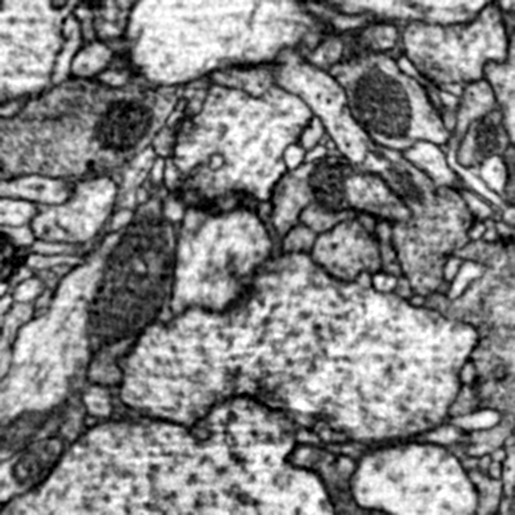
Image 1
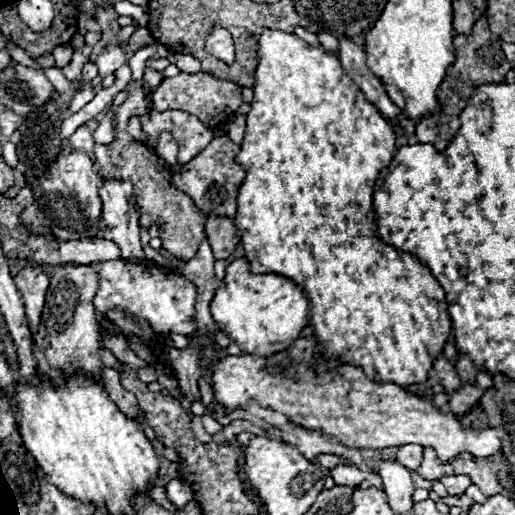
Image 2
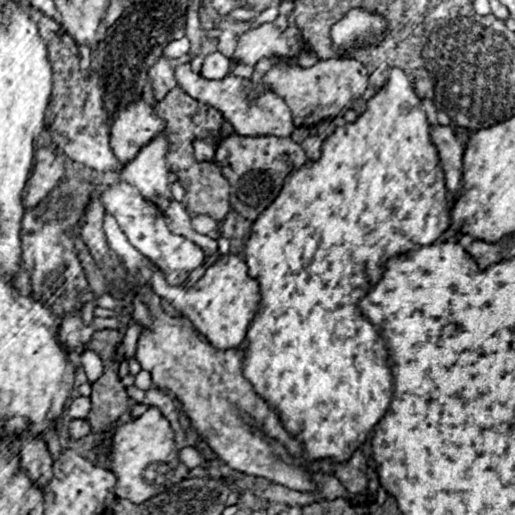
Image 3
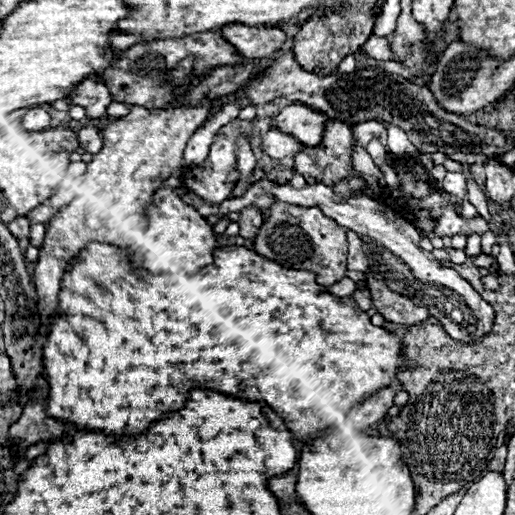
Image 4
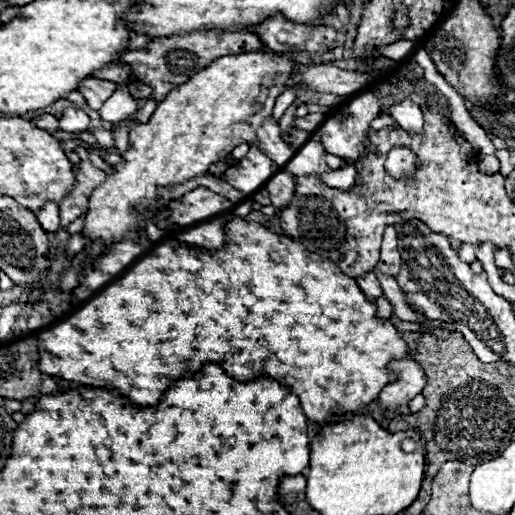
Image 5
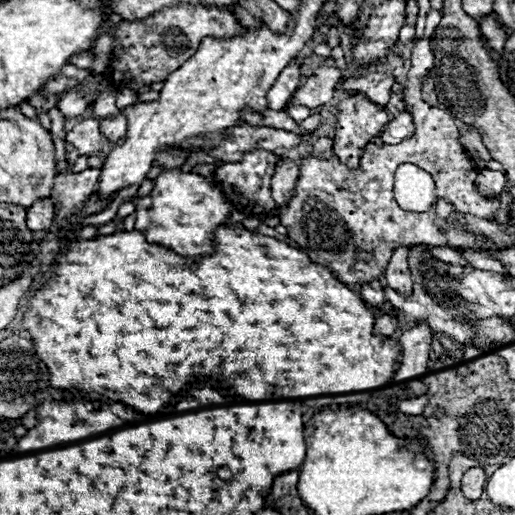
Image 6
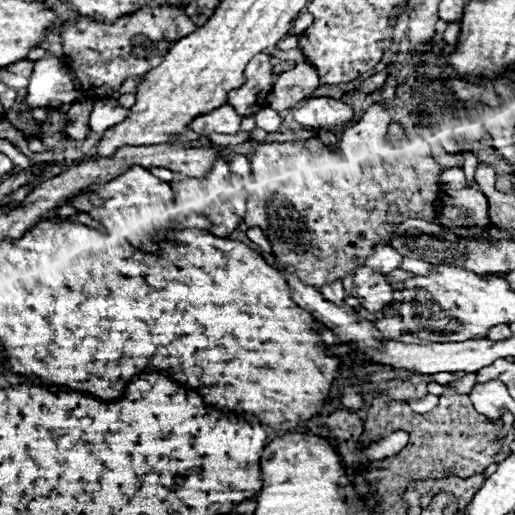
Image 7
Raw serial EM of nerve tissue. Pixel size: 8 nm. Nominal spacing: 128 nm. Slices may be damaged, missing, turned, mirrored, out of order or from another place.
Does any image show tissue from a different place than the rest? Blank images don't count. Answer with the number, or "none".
none

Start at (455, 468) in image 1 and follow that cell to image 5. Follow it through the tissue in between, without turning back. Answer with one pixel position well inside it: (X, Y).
(354, 472)

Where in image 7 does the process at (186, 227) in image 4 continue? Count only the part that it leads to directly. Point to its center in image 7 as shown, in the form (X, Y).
(137, 210)

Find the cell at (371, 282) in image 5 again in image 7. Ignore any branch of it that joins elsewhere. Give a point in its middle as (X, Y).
(334, 293)

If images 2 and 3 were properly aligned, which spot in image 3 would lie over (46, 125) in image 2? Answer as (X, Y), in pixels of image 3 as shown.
(150, 28)

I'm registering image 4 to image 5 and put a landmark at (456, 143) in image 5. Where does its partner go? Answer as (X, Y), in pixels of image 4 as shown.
(415, 161)

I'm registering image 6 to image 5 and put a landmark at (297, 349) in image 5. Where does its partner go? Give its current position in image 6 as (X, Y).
(302, 359)

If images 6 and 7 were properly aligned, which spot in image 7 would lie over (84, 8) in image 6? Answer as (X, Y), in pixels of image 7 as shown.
(61, 10)

